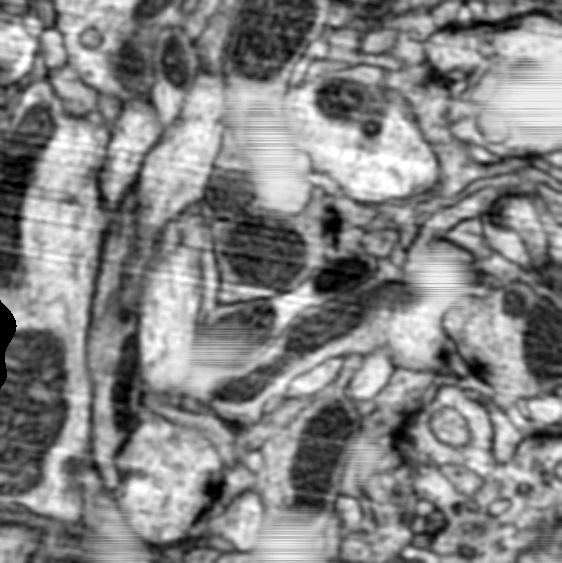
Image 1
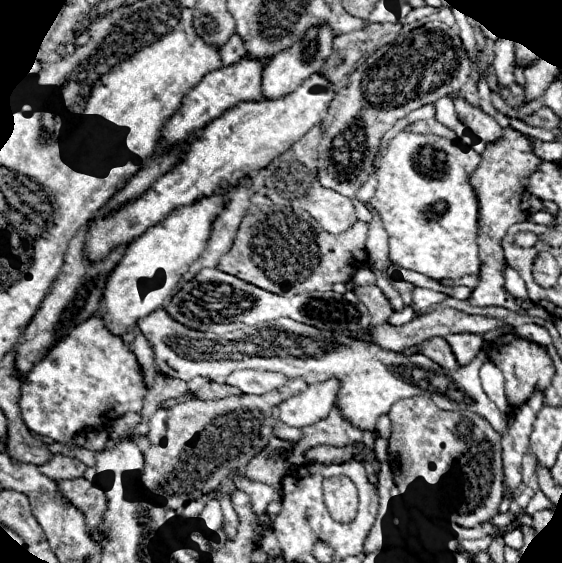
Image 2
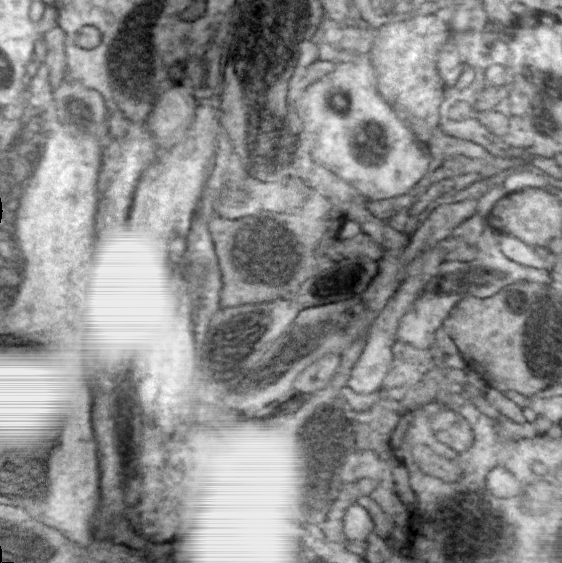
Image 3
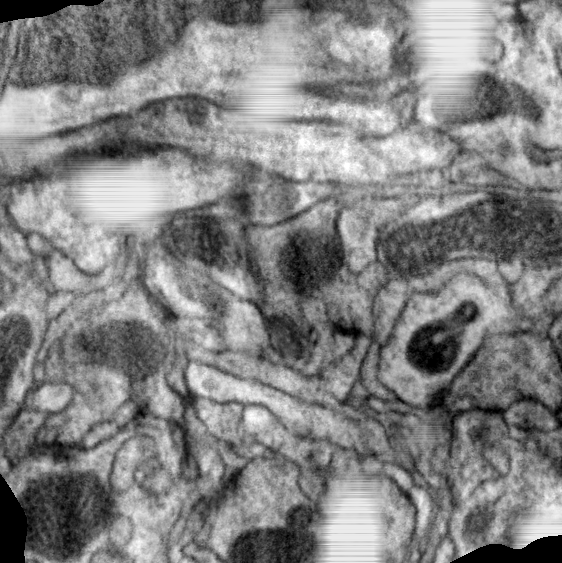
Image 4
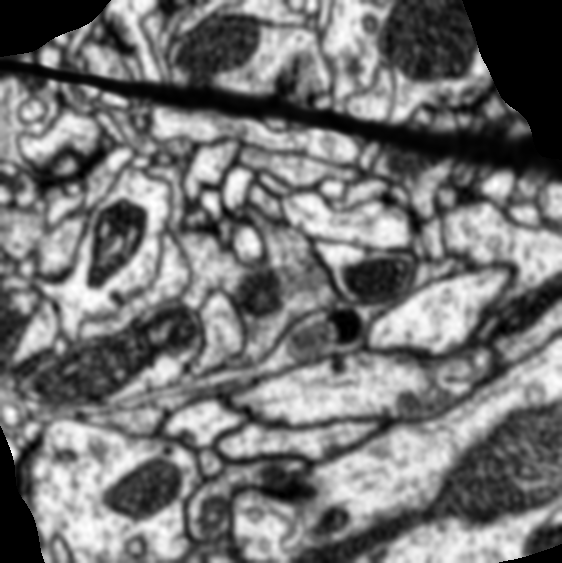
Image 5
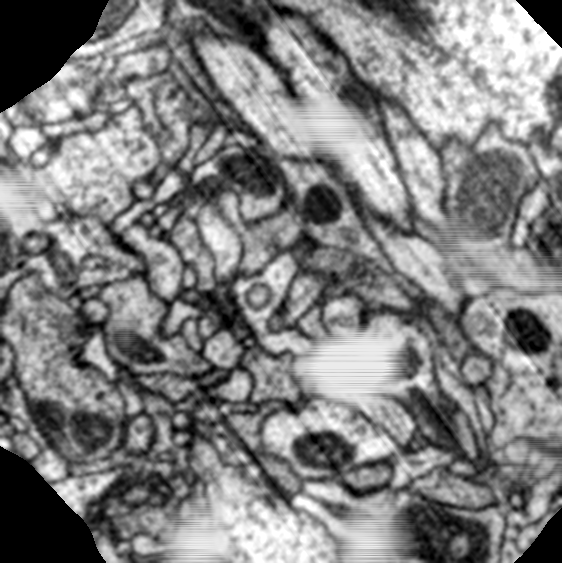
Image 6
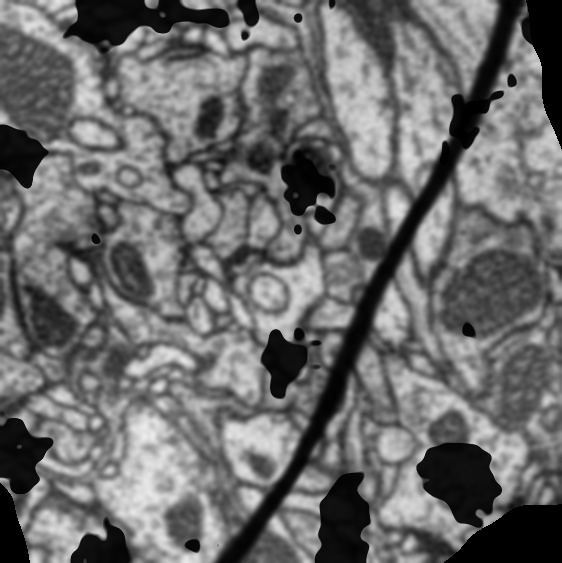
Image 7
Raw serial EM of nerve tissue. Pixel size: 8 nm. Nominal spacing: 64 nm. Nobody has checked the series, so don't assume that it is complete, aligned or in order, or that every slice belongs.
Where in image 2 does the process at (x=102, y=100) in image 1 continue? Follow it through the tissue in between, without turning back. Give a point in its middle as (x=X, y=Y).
(x=233, y=51)

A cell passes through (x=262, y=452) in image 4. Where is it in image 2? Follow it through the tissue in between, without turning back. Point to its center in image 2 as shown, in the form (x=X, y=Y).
(x=383, y=430)

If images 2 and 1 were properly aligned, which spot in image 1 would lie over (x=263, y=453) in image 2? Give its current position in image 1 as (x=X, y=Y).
(x=362, y=434)

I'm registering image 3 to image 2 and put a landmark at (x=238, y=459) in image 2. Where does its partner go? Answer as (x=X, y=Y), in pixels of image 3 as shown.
(x=344, y=453)

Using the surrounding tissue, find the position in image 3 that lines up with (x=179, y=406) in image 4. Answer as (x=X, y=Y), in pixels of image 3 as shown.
(x=388, y=402)

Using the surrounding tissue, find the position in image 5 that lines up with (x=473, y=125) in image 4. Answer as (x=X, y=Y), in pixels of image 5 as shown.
(x=136, y=467)

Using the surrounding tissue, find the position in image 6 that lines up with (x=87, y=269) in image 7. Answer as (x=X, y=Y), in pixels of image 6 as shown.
(x=94, y=364)

